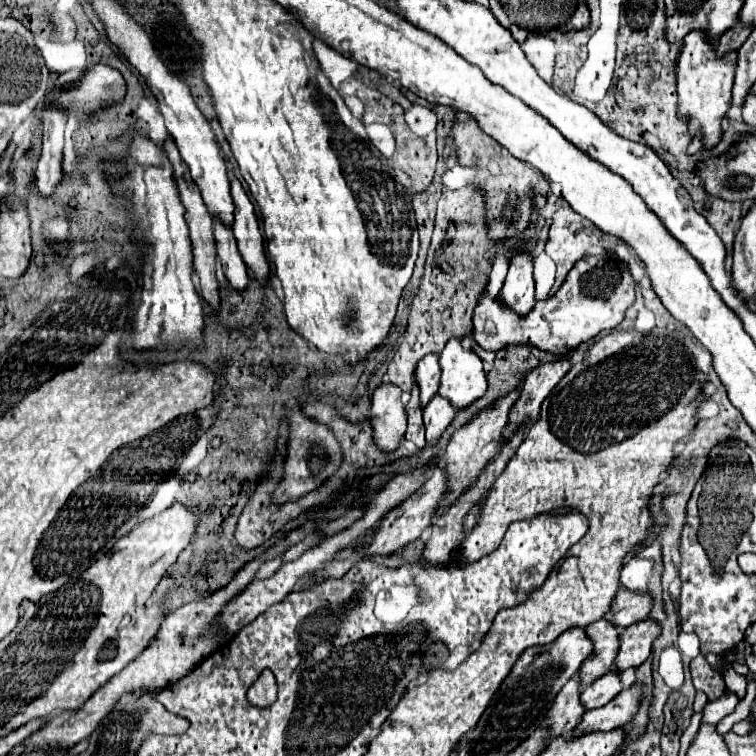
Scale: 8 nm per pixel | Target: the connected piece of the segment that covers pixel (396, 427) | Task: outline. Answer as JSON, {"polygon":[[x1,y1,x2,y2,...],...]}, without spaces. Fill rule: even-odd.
{"polygon":[[381,384,373,394,369,414,373,440,381,452,395,452,407,428,407,414,401,404,401,390,393,384]]}

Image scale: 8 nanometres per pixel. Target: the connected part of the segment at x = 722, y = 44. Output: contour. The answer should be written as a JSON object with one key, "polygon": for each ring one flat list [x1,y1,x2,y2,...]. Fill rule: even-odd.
{"polygon":[[741,22,735,24,733,30,727,30,721,40,719,40,719,46,717,46,717,54,727,54,727,52,733,52,733,50,739,50,745,42,745,38,751,34,751,26,743,26]]}

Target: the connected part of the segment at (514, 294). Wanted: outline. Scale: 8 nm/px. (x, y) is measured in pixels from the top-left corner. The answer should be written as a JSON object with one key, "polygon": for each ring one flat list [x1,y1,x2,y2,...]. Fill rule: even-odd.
{"polygon":[[517,254,511,264,499,294,503,306,511,308,519,316,527,316,535,306,535,280,533,280,533,260,529,254]]}

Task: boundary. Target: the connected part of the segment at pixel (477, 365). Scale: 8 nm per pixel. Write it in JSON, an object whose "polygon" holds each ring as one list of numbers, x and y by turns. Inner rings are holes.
{"polygon":[[451,338,439,356,441,386,439,396,447,398,453,408,467,408,487,390,483,362,473,350,465,350,461,340]]}

